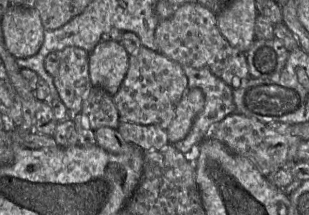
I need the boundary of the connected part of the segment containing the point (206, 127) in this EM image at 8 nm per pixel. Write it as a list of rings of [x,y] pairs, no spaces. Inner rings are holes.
[[[182,66],[188,78],[188,89],[199,88],[205,97],[203,110],[196,116],[189,134],[174,147],[184,155],[191,156],[213,128],[227,115],[236,113],[233,88],[215,76],[209,68]]]

